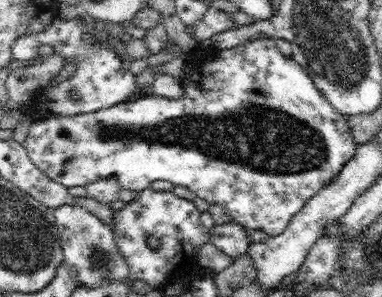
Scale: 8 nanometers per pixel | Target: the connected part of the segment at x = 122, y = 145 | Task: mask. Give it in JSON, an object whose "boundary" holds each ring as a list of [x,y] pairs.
{"boundary":[[[260,36],[249,39],[247,43],[240,44],[225,50],[213,49],[208,55],[203,55],[196,63],[191,60],[189,69],[183,78],[183,96],[181,98],[169,99],[159,95],[140,95],[133,99],[106,109],[99,109],[95,112],[81,113],[75,116],[51,116],[45,120],[35,120],[29,128],[29,133],[23,143],[27,149],[31,162],[47,174],[48,178],[58,184],[64,185],[67,189],[71,187],[87,187],[97,179],[115,178],[122,189],[137,191],[151,187],[151,183],[156,180],[168,180],[174,186],[187,187],[199,198],[212,204],[223,205],[233,220],[243,227],[262,230],[271,237],[281,234],[289,222],[305,208],[305,204],[315,197],[321,190],[331,184],[333,179],[337,179],[339,171],[349,162],[355,154],[356,142],[353,140],[351,129],[349,128],[347,116],[339,114],[331,103],[323,96],[323,93],[315,86],[306,70],[292,57],[281,53],[277,49],[277,37]]]}

